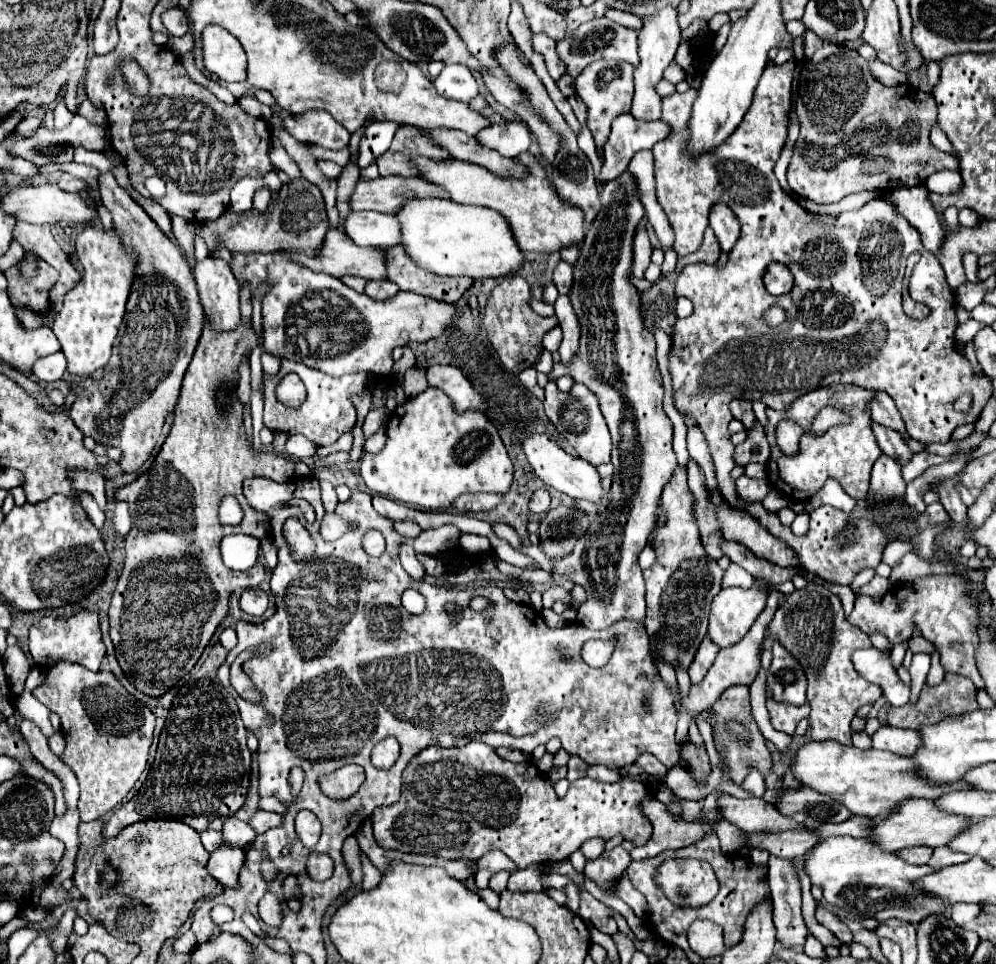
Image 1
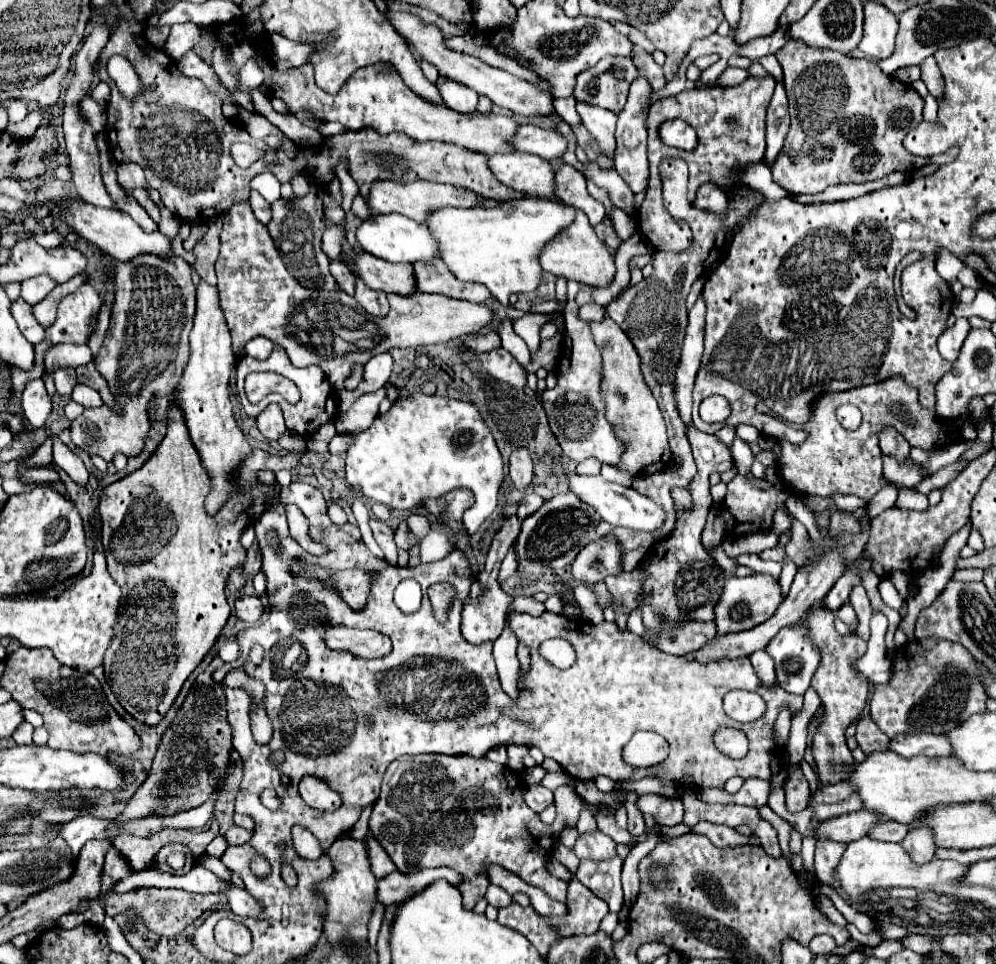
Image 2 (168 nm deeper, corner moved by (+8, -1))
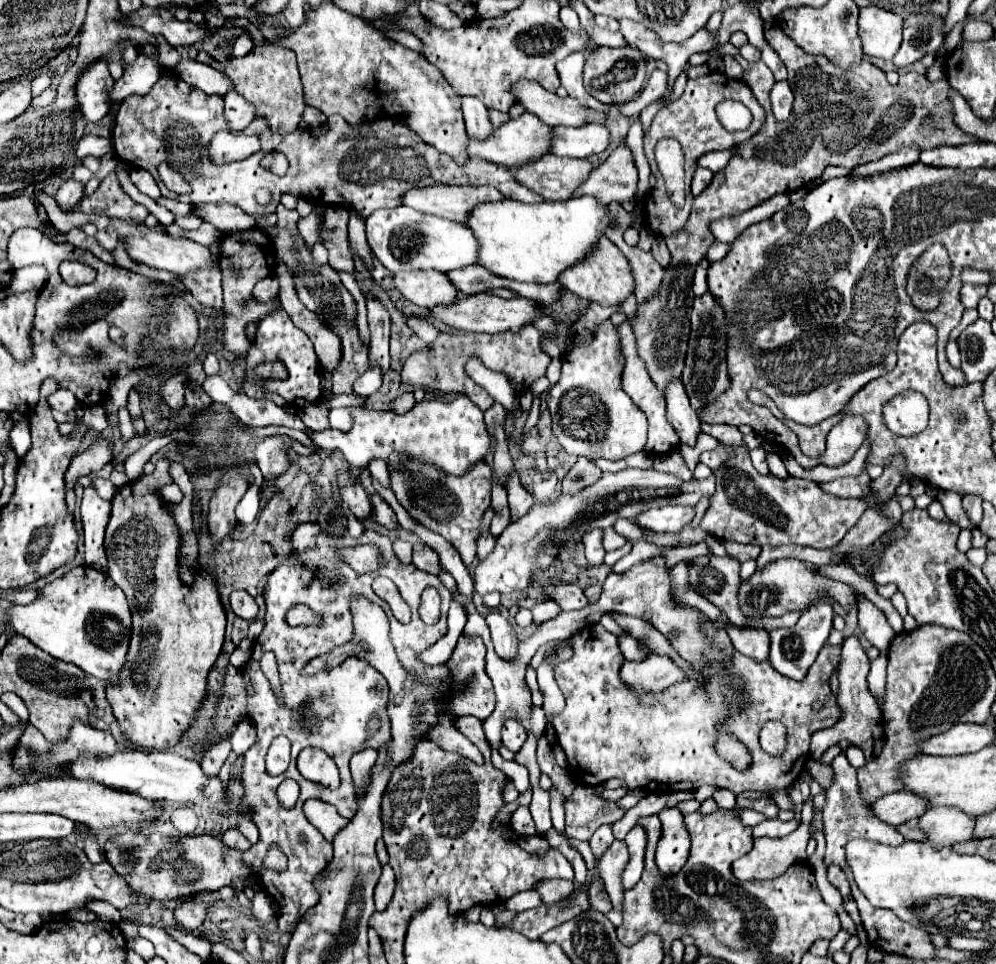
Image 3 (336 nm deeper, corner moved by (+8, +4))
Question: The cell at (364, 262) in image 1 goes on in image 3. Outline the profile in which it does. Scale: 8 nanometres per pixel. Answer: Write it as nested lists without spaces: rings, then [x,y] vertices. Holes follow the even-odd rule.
[[[404,271],[394,275],[396,289],[414,305],[434,309],[436,305],[448,305],[456,299],[458,289],[440,271]]]

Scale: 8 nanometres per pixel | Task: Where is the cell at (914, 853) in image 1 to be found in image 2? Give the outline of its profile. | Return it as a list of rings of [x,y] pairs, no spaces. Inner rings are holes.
[[[916,828],[916,830],[908,832],[906,838],[902,840],[902,846],[908,852],[908,856],[912,858],[912,862],[916,862],[916,864],[930,862],[936,852],[936,844],[934,844],[932,832],[928,828]]]

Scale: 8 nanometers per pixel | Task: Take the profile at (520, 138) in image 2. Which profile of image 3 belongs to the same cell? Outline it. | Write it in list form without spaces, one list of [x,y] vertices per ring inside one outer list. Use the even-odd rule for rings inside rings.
[[[588,123],[584,129],[552,129],[552,153],[564,157],[602,155],[610,145],[610,133],[600,123]]]

